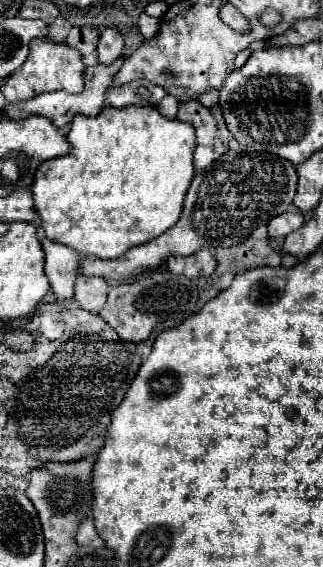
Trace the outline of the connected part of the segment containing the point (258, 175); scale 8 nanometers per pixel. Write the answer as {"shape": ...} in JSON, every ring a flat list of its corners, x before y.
{"shape":[[228,151,220,159,216,159,210,167,206,167,204,171,194,175,194,179,188,187,186,199,184,199,182,215,174,227,170,227,160,237,156,237,144,245,136,245,136,247,128,249,128,253,124,253,124,257,118,257,116,261,86,257,82,263,82,273,100,275,104,279,128,279,132,275,140,275,142,269,148,271,148,269,160,267,166,261,166,257,170,257,174,253,176,255,192,255,192,253,200,251,202,247,238,245,246,237,250,237,258,225,268,225,268,221,272,217,286,213,290,209,290,205,294,201,294,193,296,193,296,183,298,183,298,173,296,173,292,161,286,161,286,159,276,157,272,153,234,153,234,151]]}

